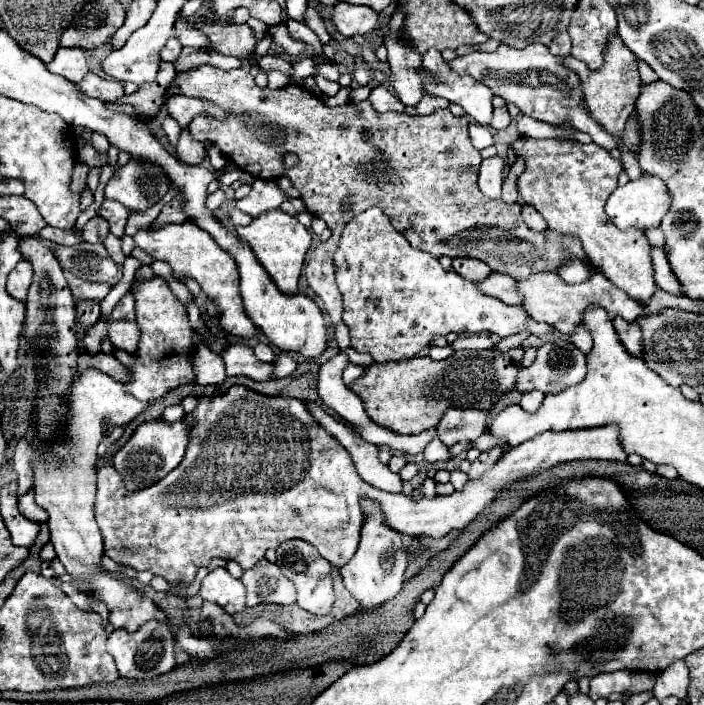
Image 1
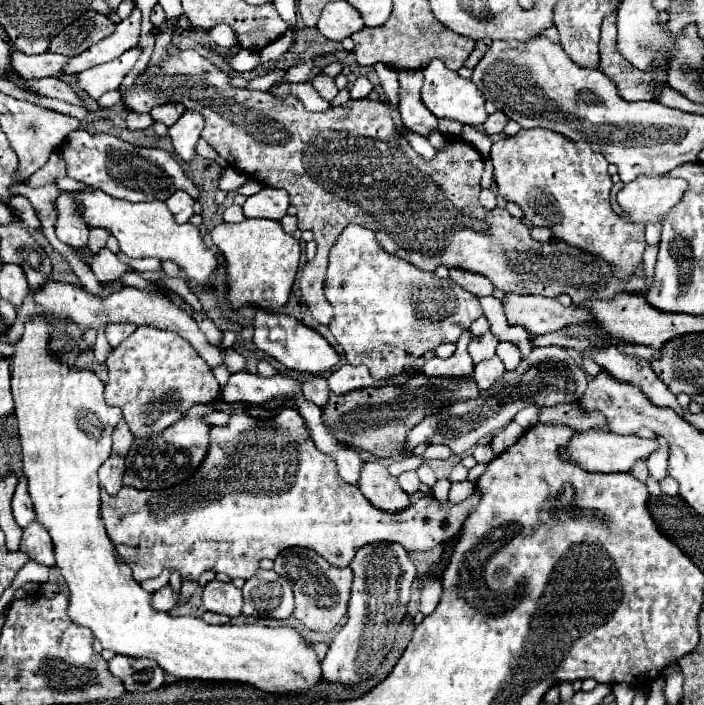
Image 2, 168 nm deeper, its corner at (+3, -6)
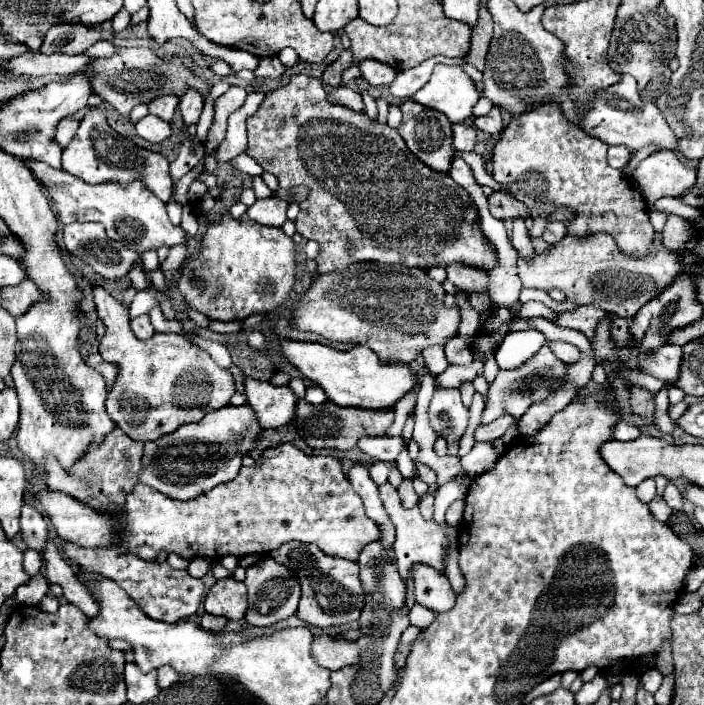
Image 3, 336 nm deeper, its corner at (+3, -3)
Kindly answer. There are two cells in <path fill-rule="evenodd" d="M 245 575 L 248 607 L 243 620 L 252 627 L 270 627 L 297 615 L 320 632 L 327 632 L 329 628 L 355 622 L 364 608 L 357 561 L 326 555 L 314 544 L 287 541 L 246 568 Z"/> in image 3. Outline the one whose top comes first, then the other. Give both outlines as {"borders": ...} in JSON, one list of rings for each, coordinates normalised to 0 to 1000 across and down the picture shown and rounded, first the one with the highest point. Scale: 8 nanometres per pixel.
{"borders":[[[[408,767],[384,783],[382,789],[392,799],[411,806],[428,833],[423,865],[419,872],[455,896],[501,884],[511,875],[517,862],[518,845],[511,828],[507,796],[463,787],[452,774],[423,767]]],[[[372,789],[365,799],[349,806],[348,816],[345,827],[351,837],[352,861],[345,879],[355,888],[384,889],[401,878],[409,878],[413,872],[419,872],[423,865],[428,833],[411,806],[403,804],[399,799],[392,799],[384,789]]]]}

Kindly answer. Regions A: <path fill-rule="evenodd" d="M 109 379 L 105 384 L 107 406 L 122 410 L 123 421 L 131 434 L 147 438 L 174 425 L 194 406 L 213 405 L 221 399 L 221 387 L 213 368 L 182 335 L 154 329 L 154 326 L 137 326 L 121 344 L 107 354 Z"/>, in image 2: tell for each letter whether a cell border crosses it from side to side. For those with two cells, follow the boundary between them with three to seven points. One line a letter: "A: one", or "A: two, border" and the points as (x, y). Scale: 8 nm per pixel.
A: one

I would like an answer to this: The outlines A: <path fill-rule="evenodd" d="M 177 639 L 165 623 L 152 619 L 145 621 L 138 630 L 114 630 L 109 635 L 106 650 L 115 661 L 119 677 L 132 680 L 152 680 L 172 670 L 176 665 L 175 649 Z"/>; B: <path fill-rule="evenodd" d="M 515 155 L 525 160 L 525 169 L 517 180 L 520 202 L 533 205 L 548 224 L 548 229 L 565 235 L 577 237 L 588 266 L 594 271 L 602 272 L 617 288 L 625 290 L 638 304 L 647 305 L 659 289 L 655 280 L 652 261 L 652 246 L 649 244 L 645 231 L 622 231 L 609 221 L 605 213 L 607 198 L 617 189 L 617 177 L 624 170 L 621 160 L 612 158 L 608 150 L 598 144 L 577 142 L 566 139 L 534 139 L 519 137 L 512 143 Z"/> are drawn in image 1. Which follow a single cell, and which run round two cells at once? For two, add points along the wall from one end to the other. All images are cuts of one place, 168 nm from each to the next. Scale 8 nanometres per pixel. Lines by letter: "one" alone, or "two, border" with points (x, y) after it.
A: one
B: one

